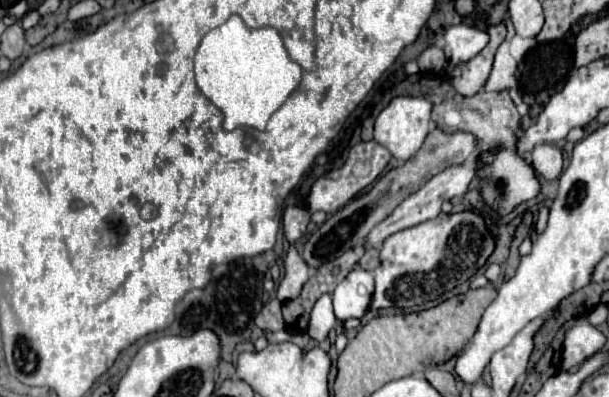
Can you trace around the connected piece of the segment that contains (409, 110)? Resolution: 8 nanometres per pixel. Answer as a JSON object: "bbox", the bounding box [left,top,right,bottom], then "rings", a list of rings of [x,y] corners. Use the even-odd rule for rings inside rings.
{"bbox":[374,96,432,162],"rings":[[[414,96],[394,98],[376,118],[374,140],[384,148],[388,148],[396,160],[400,162],[410,160],[410,156],[414,156],[420,150],[430,132],[430,108],[432,104],[426,98],[414,98]]]}

